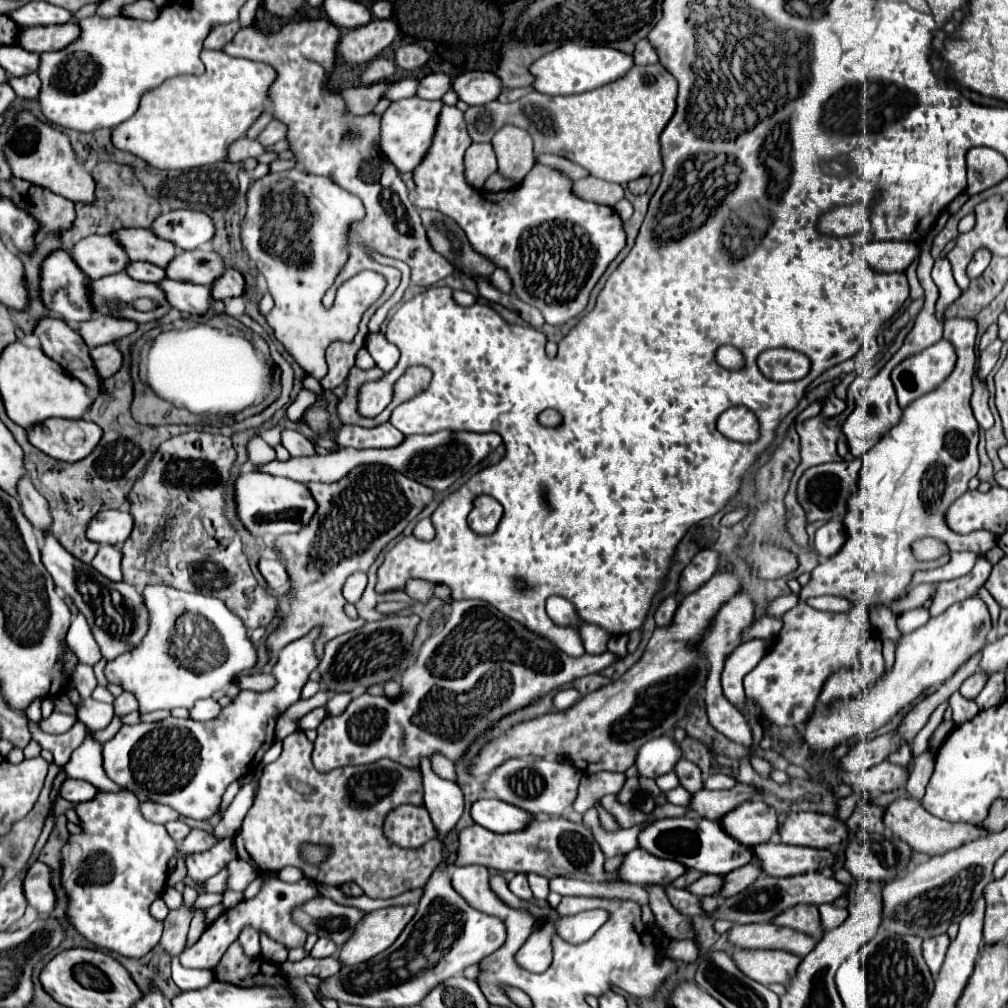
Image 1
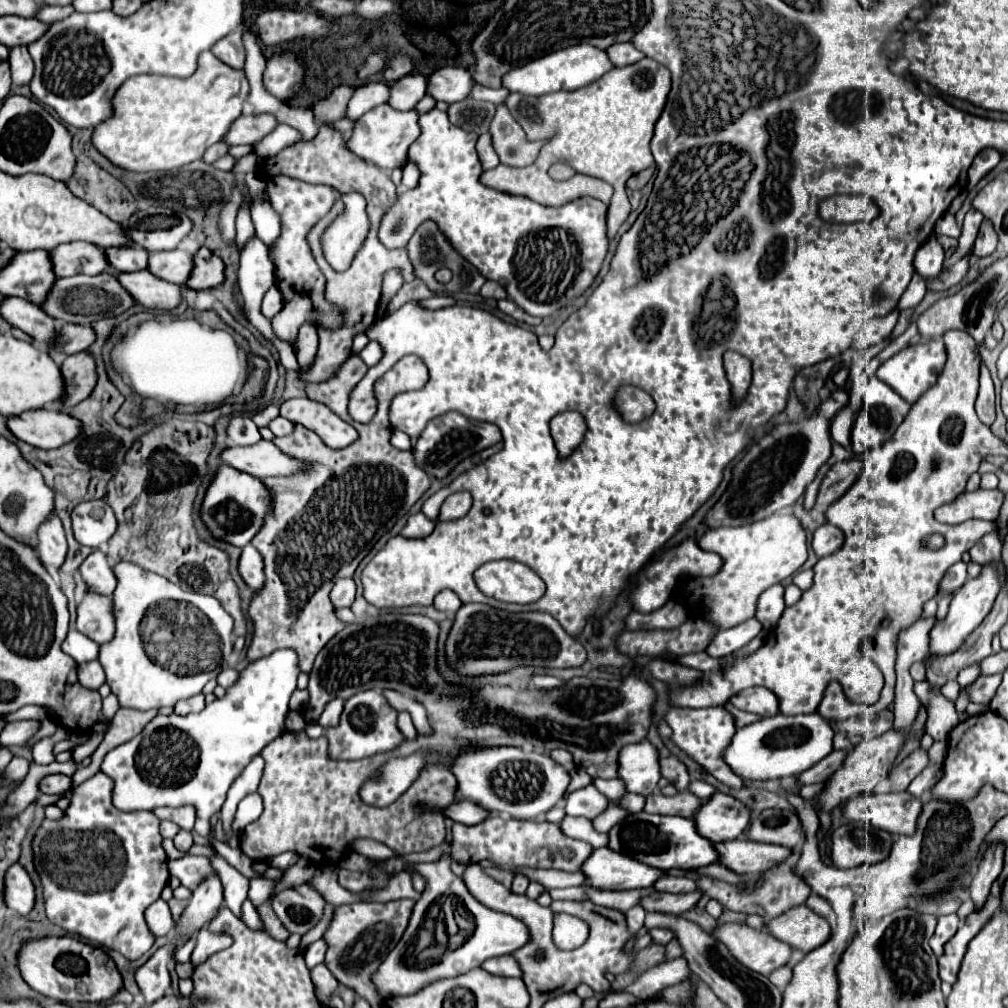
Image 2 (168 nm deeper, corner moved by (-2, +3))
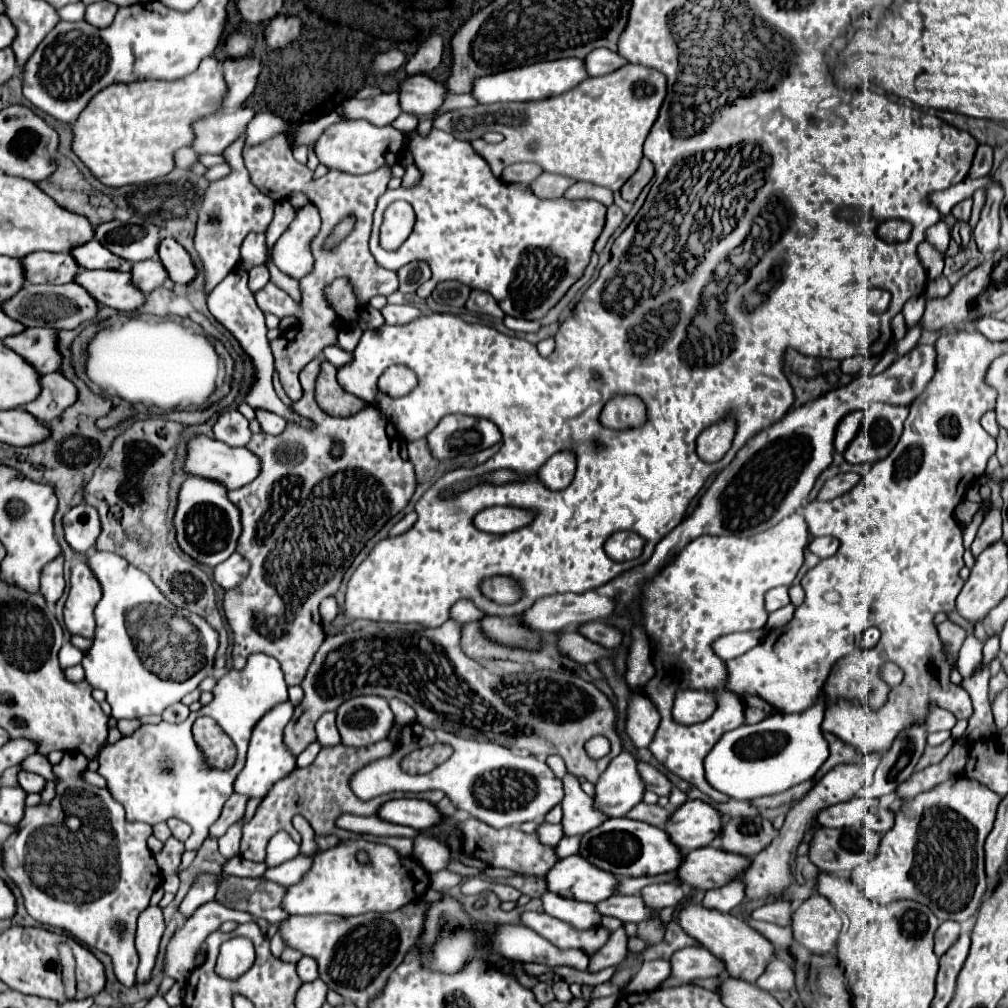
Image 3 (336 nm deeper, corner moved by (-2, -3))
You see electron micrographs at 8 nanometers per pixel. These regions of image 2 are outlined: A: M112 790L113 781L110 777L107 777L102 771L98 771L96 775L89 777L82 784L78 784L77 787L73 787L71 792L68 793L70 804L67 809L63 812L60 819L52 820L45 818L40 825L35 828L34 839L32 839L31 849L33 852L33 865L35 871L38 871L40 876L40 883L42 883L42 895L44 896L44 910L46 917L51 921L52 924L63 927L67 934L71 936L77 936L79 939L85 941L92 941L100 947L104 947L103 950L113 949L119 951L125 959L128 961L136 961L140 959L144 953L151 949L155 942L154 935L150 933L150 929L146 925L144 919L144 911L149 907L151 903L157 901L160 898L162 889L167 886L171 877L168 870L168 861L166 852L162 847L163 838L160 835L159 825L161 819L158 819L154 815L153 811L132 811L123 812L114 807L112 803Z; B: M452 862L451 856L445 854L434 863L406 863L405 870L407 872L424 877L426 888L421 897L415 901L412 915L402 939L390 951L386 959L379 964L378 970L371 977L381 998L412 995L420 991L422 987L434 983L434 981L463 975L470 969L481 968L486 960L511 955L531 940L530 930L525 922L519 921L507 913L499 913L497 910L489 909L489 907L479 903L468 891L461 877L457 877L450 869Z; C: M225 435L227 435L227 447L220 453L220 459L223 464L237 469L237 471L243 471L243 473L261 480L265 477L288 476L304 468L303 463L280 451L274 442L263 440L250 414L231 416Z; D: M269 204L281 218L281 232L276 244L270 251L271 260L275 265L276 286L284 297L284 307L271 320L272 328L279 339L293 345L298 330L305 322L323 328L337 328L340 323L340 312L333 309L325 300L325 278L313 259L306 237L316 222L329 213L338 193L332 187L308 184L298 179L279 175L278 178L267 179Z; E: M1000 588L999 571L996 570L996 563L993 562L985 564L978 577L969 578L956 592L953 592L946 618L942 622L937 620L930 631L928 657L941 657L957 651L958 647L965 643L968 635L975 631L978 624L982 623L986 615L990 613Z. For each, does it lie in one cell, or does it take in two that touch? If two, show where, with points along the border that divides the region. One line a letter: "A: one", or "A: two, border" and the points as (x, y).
A: one
B: one
C: two, border (262, 440), (249, 445), (235, 444), (227, 446)
D: one
E: one

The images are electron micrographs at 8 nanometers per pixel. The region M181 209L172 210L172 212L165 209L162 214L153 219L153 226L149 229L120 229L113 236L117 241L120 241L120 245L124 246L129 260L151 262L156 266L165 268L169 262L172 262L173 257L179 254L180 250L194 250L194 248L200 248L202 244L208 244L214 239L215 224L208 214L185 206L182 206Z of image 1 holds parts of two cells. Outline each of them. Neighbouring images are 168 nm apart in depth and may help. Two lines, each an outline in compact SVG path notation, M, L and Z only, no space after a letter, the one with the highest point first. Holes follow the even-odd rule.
M185 206L181 209L172 210L172 212L165 209L162 214L157 215L157 218L153 219L153 226L150 227L152 233L156 234L156 237L163 238L164 241L173 242L173 245L181 251L194 250L194 248L200 248L202 244L212 242L215 235L215 224L212 218L199 210L192 210Z
M150 228L120 229L113 236L124 246L129 260L151 262L162 268L180 251L173 242L156 237Z

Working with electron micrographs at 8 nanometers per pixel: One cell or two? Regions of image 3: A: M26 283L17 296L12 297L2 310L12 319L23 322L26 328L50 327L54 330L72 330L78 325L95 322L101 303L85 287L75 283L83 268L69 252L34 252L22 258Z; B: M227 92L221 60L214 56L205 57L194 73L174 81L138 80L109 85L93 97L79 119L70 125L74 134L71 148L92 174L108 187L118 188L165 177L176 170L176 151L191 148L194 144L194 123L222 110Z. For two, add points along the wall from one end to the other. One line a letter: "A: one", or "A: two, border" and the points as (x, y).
A: two, border (74, 282), (60, 284), (26, 283)
B: one

